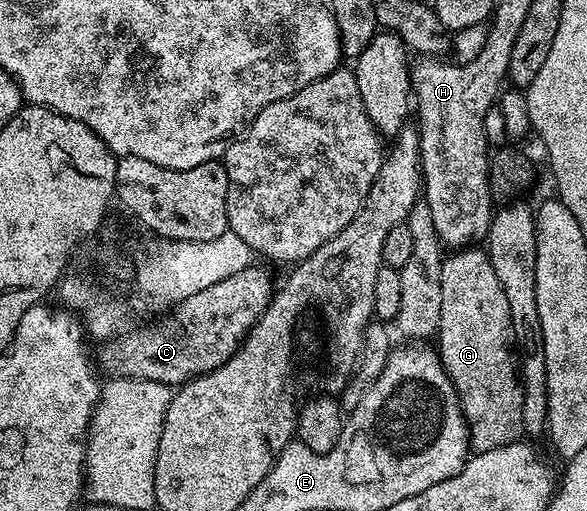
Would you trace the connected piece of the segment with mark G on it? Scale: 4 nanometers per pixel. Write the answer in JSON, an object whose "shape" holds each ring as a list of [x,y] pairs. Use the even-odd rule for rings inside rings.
{"shape":[[[460,247],[449,252],[442,263],[442,315],[440,316],[440,332],[438,334],[438,352],[452,385],[456,388],[456,394],[460,396],[460,406],[464,417],[468,420],[468,444],[476,453],[494,451],[498,447],[506,447],[510,443],[521,440],[524,428],[524,386],[518,376],[518,357],[512,354],[514,350],[514,334],[512,331],[512,316],[510,315],[510,303],[506,303],[506,291],[502,291],[502,283],[498,283],[498,275],[494,275],[494,263],[488,258],[487,252],[480,247]]]}

